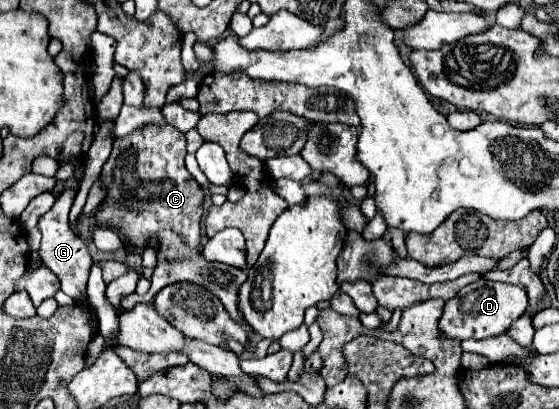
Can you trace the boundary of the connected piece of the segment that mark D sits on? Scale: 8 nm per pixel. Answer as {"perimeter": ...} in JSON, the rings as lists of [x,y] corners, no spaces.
{"perimeter":[[[485,278],[461,288],[461,292],[445,304],[443,316],[441,316],[441,330],[449,338],[491,338],[503,334],[525,310],[527,310],[527,292],[525,288],[505,284],[505,282],[487,282]]]}

